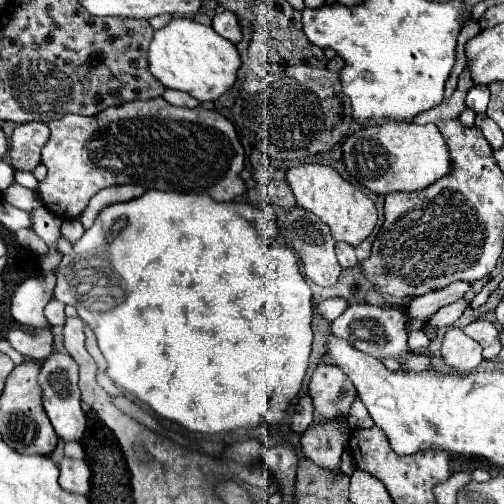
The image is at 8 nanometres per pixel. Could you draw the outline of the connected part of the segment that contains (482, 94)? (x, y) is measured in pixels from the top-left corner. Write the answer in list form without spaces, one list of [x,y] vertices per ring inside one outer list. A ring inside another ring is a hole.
[[[473,86],[467,92],[467,106],[475,112],[485,112],[489,104],[489,88],[487,86]]]

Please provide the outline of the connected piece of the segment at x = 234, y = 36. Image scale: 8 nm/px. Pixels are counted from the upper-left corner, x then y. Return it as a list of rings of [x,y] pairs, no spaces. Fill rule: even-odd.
[[[225,10],[225,12],[221,12],[221,14],[215,14],[215,18],[213,18],[213,28],[215,28],[215,32],[217,32],[219,36],[223,36],[225,40],[229,40],[229,42],[233,42],[233,44],[239,44],[241,38],[243,38],[239,20],[237,20],[237,16],[235,16],[233,12],[229,12],[229,10]]]

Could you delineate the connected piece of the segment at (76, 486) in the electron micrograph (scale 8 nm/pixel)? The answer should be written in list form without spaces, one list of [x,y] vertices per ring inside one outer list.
[[[63,458],[59,464],[61,476],[59,484],[67,492],[75,494],[89,494],[91,490],[91,468],[83,460],[73,460],[73,458]]]

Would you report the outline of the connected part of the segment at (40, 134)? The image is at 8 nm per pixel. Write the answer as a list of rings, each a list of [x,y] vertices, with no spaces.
[[[43,122],[19,124],[13,130],[9,160],[15,170],[33,170],[41,162],[41,148],[49,140],[49,128]]]

